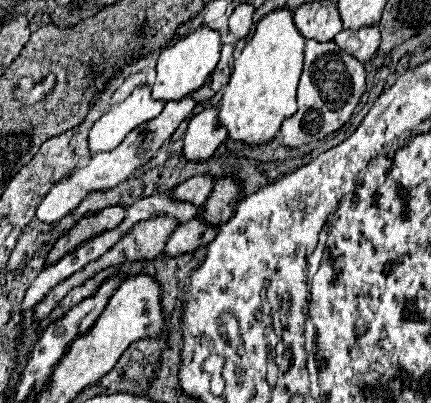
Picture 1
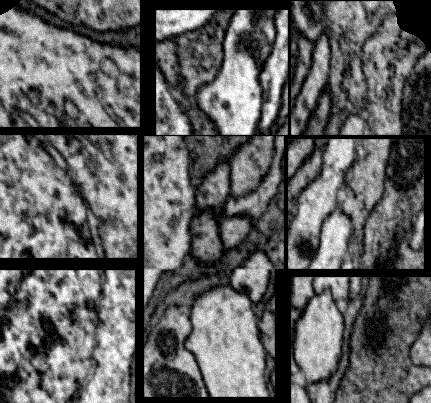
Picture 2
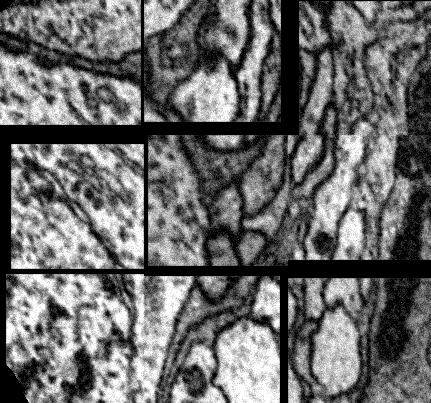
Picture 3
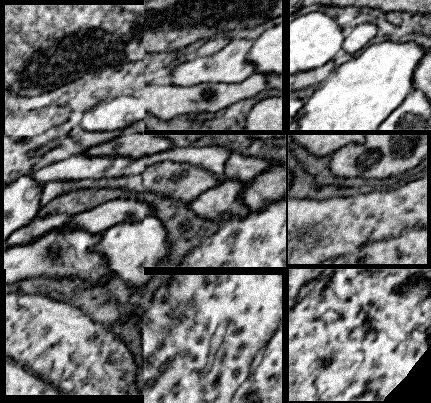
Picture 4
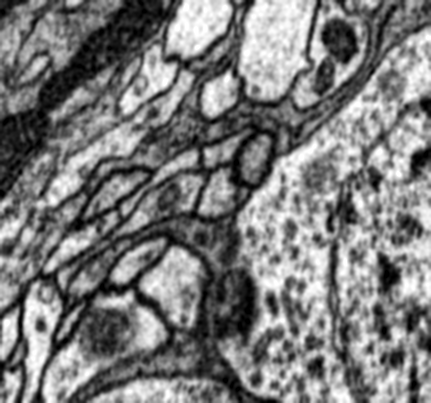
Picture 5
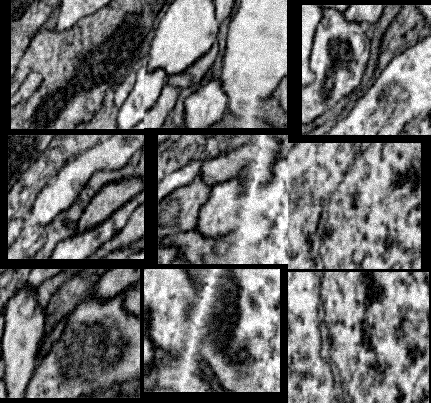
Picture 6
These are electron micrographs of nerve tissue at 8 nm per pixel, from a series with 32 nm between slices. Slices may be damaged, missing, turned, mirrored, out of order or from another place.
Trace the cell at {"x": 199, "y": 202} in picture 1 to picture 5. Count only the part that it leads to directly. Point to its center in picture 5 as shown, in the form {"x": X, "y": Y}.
{"x": 221, "y": 154}

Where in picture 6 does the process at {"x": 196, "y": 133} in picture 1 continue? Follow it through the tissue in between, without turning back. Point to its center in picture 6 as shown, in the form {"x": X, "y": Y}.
{"x": 203, "y": 110}

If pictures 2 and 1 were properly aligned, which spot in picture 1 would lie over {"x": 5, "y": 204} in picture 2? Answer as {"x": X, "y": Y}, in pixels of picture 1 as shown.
{"x": 380, "y": 321}

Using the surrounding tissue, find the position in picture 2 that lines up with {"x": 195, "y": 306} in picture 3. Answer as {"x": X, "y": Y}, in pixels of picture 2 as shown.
{"x": 176, "y": 273}

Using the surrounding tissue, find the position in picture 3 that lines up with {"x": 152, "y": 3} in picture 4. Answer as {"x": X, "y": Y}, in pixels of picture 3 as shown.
{"x": 429, "y": 225}

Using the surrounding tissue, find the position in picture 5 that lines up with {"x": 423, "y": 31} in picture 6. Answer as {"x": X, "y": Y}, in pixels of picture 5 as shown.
{"x": 422, "y": 16}

